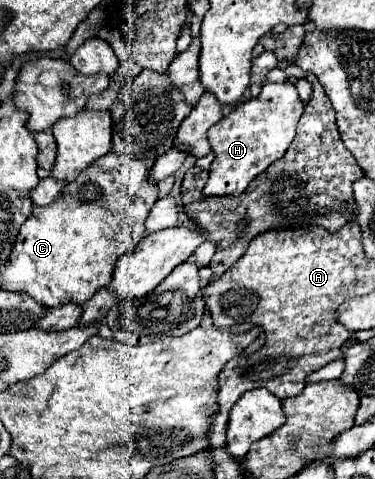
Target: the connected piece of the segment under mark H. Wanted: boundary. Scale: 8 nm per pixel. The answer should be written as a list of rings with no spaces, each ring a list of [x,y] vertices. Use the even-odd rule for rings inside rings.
[[[264,84],[258,98],[242,102],[218,124],[214,124],[208,130],[214,160],[210,164],[210,178],[204,186],[204,196],[240,196],[246,186],[260,172],[264,172],[264,168],[284,156],[294,140],[302,110],[304,104],[300,102],[294,84]]]

